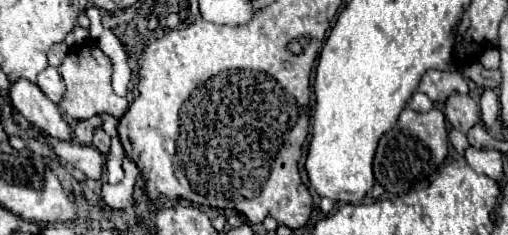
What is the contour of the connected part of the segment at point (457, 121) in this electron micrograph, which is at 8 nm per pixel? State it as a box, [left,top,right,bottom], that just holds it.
[445,94,481,134]

